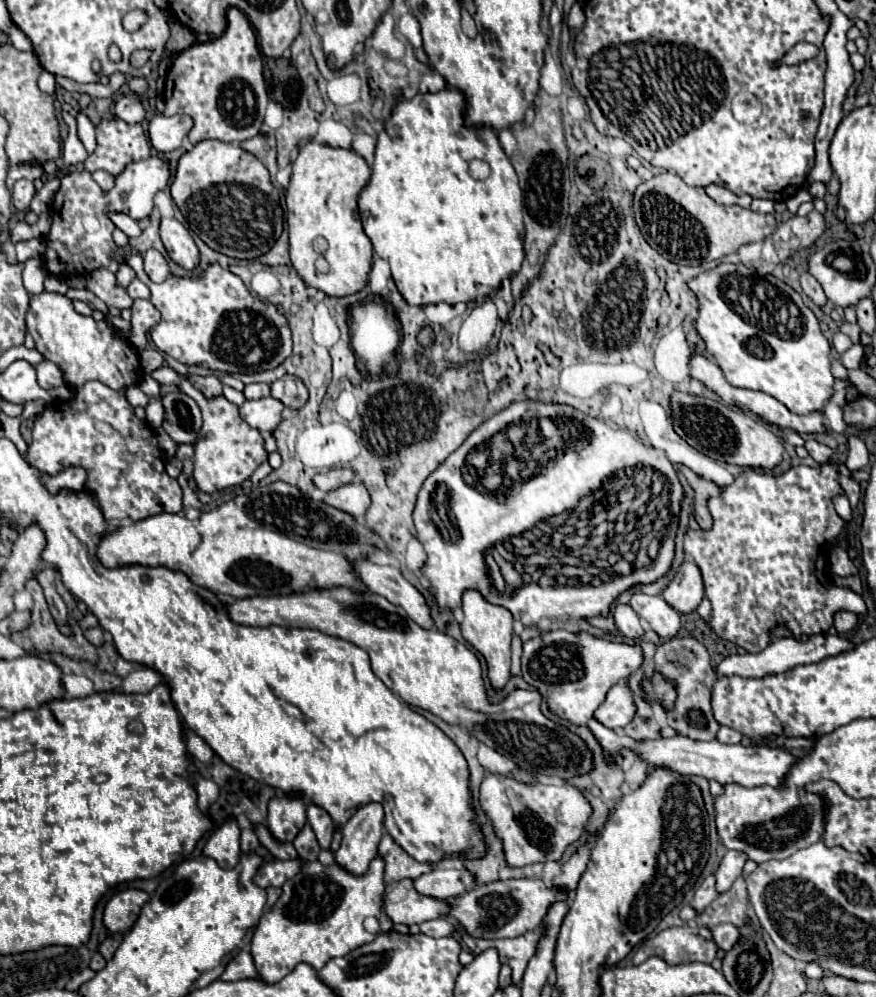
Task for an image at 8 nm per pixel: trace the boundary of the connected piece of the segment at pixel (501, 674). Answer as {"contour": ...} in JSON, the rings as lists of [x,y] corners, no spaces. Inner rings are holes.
{"contour":[[[466,589],[462,595],[464,621],[460,623],[464,639],[484,655],[488,663],[488,677],[494,687],[504,687],[510,679],[510,641],[512,641],[512,613],[500,605],[488,603],[480,591]]]}

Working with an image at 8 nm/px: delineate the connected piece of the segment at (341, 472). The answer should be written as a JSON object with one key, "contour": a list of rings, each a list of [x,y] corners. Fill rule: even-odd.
{"contour":[[[340,467],[340,469],[332,469],[332,471],[326,471],[326,473],[316,475],[314,477],[314,483],[322,491],[332,491],[332,489],[338,489],[338,487],[350,483],[354,477],[356,477],[356,473],[352,469]]]}

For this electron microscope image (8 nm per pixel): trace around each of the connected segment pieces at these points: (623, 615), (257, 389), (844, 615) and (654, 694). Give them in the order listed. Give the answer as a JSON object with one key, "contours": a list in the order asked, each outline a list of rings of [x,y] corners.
{"contours":[[[[616,605],[616,609],[614,609],[614,625],[624,637],[638,639],[644,633],[640,617],[630,605]]],[[[252,383],[252,385],[246,385],[244,395],[246,395],[246,399],[270,397],[270,385],[266,385],[266,383]]],[[[838,611],[838,613],[834,615],[834,627],[836,627],[836,631],[838,631],[840,635],[854,631],[854,627],[856,627],[856,625],[858,625],[858,617],[856,617],[854,613]]],[[[654,673],[654,677],[652,677],[650,681],[644,681],[642,687],[644,687],[644,693],[646,693],[646,699],[648,699],[648,701],[650,701],[650,699],[656,699],[656,701],[660,701],[664,707],[672,707],[674,697],[676,697],[674,685],[668,683],[668,681],[664,681],[658,673]]]]}

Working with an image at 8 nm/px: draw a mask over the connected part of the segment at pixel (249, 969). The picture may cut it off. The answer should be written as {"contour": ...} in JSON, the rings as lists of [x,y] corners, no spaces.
{"contour":[[[242,949],[228,965],[226,965],[226,971],[222,973],[222,981],[240,981],[240,979],[254,979],[258,977],[256,973],[256,967],[254,967],[254,961],[252,961],[252,955],[250,951]]]}

